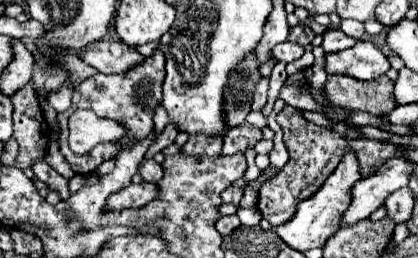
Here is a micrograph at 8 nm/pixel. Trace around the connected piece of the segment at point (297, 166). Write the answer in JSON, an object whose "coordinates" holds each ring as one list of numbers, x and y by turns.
{"coordinates":[[285,106,279,114,277,114,277,122,285,132,285,146,289,150,289,162,285,164,283,170,277,172,277,176,269,178,267,182,261,184,259,190,259,202,257,208,261,210,263,218,275,228,279,224,285,224,287,220,291,220,291,216,295,214,295,206,313,196,319,186,333,174,333,170,337,168,337,164,341,162,341,158,345,156,345,152,357,152,357,160,361,164,361,174,371,174,375,172,379,166,383,166,385,160,393,158,393,150,395,144,391,142,379,142,379,140,347,140,341,134,315,126,313,122,309,122,299,108,293,106]]}

